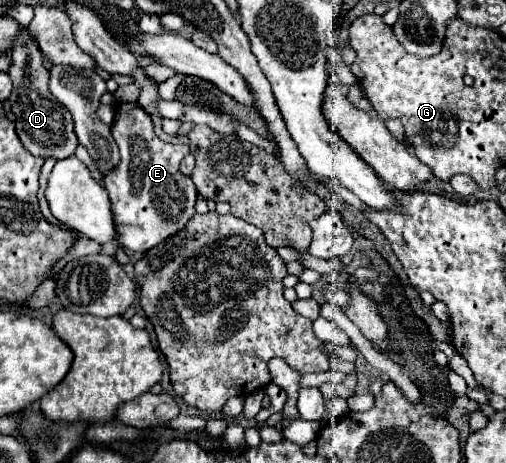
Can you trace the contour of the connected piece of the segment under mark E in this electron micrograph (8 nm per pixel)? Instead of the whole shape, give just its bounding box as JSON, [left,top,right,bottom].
[105,103,197,253]

